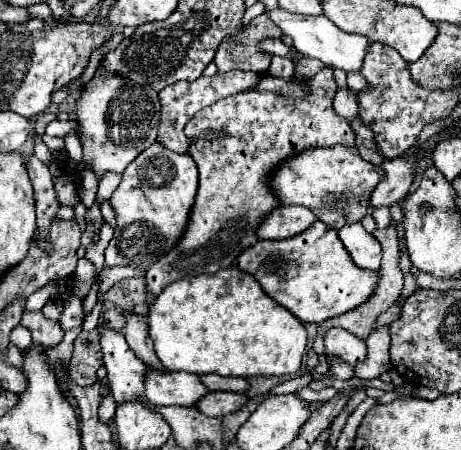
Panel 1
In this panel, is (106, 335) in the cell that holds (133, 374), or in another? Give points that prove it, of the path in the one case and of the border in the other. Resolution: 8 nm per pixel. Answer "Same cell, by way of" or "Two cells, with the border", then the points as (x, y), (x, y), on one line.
Same cell, by way of (131, 376), (119, 351)

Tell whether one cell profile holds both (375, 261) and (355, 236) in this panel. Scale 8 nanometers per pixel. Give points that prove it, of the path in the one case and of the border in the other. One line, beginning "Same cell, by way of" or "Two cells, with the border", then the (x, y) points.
Same cell, by way of (373, 261)

